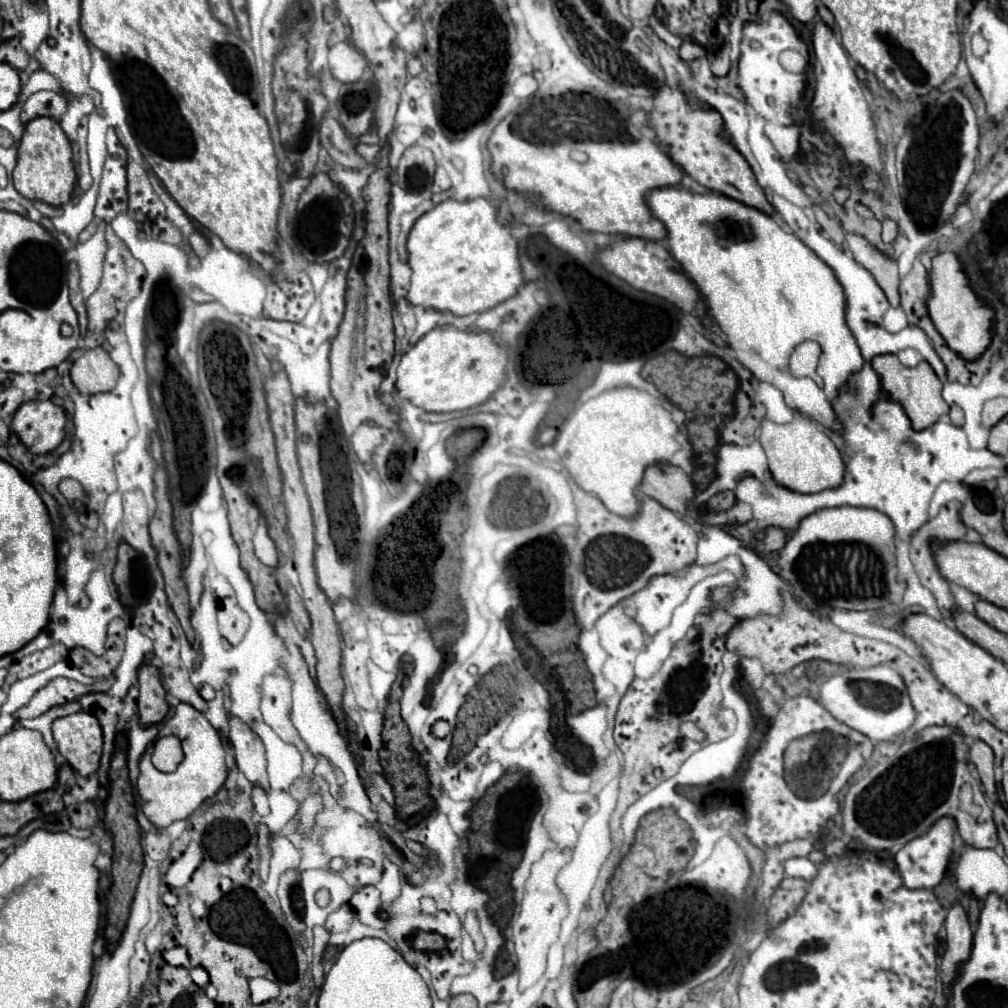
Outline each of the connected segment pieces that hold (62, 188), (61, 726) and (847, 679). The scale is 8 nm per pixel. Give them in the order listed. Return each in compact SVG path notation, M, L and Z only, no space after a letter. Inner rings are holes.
M40 116L28 122L26 132L18 146L18 164L14 168L12 182L14 182L14 188L30 200L40 200L50 206L62 206L70 200L76 184L72 144L66 132L62 130L62 126L54 118Z
M78 712L58 718L52 724L52 730L60 754L80 776L90 776L98 770L102 756L102 728L96 716Z
M886 664L864 670L854 668L832 676L820 686L820 702L834 718L876 742L896 740L900 734L910 730L916 720L916 712L902 676Z

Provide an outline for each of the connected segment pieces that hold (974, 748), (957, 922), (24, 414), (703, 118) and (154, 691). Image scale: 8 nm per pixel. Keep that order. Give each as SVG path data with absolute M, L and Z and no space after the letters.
M982 742L972 744L970 746L970 758L976 764L976 770L980 774L986 796L992 802L996 802L998 798L996 798L996 782L994 782L994 754L990 752L990 746L982 744Z
M956 902L946 914L946 944L948 950L942 962L942 982L944 982L944 992L948 994L950 992L948 988L954 980L954 972L958 964L968 960L972 946L972 924L968 920L966 908L960 902Z
M30 400L14 414L12 432L34 454L52 452L64 440L66 412L52 400Z
M664 86L654 96L654 110L650 114L650 126L656 132L658 142L670 154L670 158L682 166L682 170L692 176L698 184L712 192L720 192L732 200L752 206L768 216L774 216L774 208L766 200L762 188L758 186L744 156L726 140L718 136L722 128L722 118L714 110L700 110L696 102L690 102L680 90Z
M144 664L140 668L140 698L138 712L142 724L158 724L166 718L170 706L166 702L166 690L162 688L162 678L158 668Z

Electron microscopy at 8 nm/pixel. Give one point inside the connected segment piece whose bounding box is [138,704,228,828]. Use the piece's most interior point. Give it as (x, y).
(169, 797)

